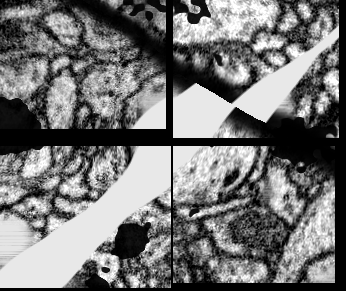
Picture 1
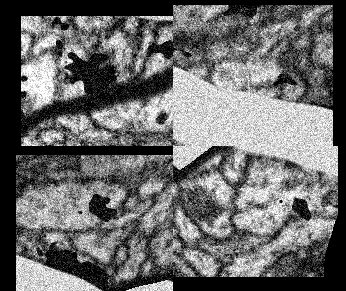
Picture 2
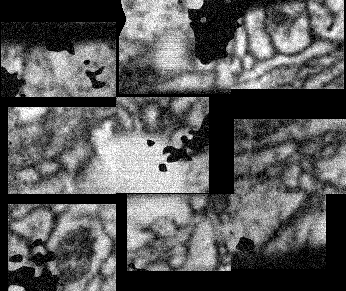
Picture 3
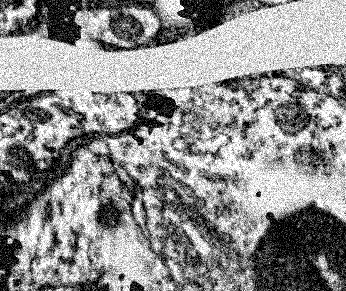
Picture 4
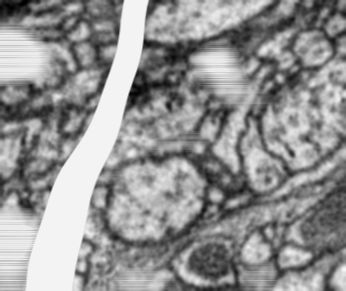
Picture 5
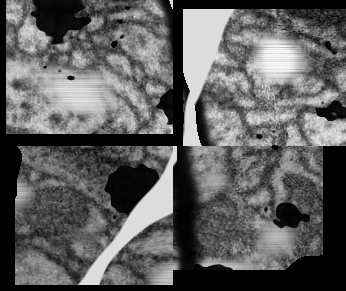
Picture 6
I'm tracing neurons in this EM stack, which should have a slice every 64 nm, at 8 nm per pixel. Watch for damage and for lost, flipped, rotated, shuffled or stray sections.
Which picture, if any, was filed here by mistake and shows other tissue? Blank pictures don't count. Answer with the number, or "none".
4

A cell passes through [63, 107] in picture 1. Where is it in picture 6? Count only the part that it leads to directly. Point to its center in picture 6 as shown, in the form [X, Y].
[325, 132]

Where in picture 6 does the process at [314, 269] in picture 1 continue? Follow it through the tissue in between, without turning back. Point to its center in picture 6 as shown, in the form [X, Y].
[86, 250]

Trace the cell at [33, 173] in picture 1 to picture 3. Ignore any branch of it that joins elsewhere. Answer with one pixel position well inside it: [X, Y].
[164, 229]

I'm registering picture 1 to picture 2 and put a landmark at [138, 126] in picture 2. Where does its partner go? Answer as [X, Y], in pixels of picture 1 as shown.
[197, 199]

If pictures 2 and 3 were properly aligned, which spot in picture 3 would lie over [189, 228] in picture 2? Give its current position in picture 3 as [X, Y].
[261, 52]

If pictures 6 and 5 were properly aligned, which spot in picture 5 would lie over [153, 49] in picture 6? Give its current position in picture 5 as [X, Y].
[191, 95]

